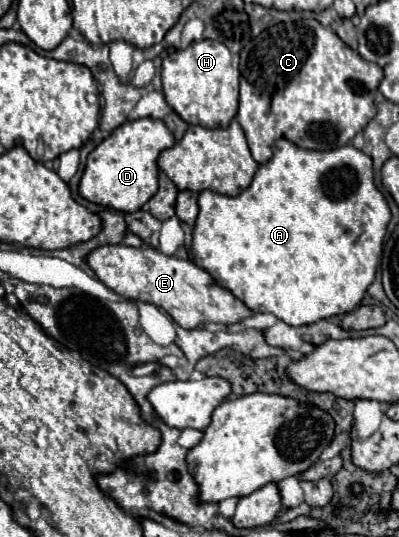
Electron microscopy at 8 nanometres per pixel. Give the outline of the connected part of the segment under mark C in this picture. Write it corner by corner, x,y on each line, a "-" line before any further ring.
312,17
276,23
264,29
260,37
248,41
240,51
240,73
240,109
236,119
246,133
252,157
260,165
272,157
272,145
280,137
290,139
302,149
330,151
348,145
376,115
374,95
382,79
382,69
376,63
364,61
332,29
322,27

